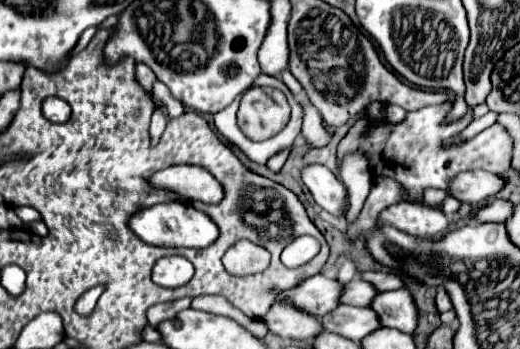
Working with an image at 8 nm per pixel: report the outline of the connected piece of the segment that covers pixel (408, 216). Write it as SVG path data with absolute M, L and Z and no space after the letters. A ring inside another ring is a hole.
M399 202L389 208L385 208L377 222L381 226L395 226L397 230L403 230L405 234L417 236L417 238L433 238L447 232L449 220L443 212L433 210L425 204L411 204L411 202Z

